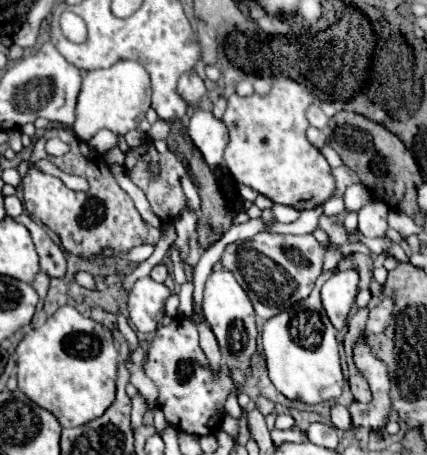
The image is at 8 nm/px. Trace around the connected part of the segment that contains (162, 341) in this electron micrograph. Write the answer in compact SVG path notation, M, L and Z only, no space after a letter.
M178 316L168 326L158 328L144 372L158 388L158 408L164 412L170 426L178 426L178 430L192 436L214 434L220 428L224 402L234 392L234 382L230 370L214 372L210 368L208 358L198 344L198 330L188 318Z

